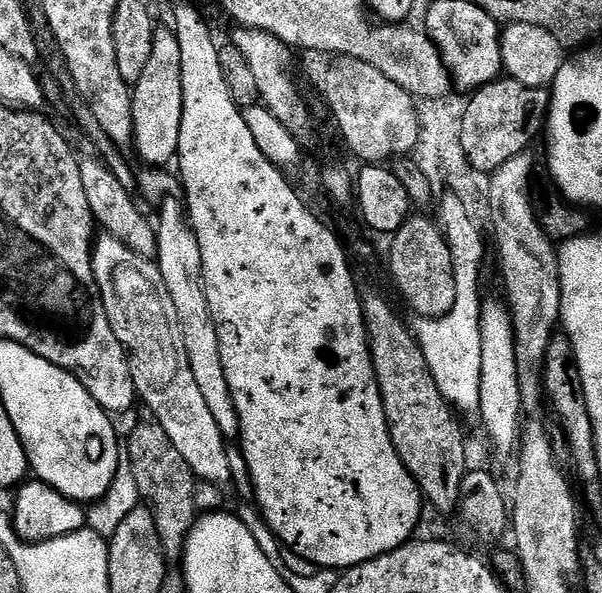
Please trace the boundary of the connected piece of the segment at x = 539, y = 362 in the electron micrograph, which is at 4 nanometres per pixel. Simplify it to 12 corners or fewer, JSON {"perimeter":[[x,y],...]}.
{"perimeter":[[530,153],[490,180],[521,407],[543,404],[561,315],[557,250]]}

